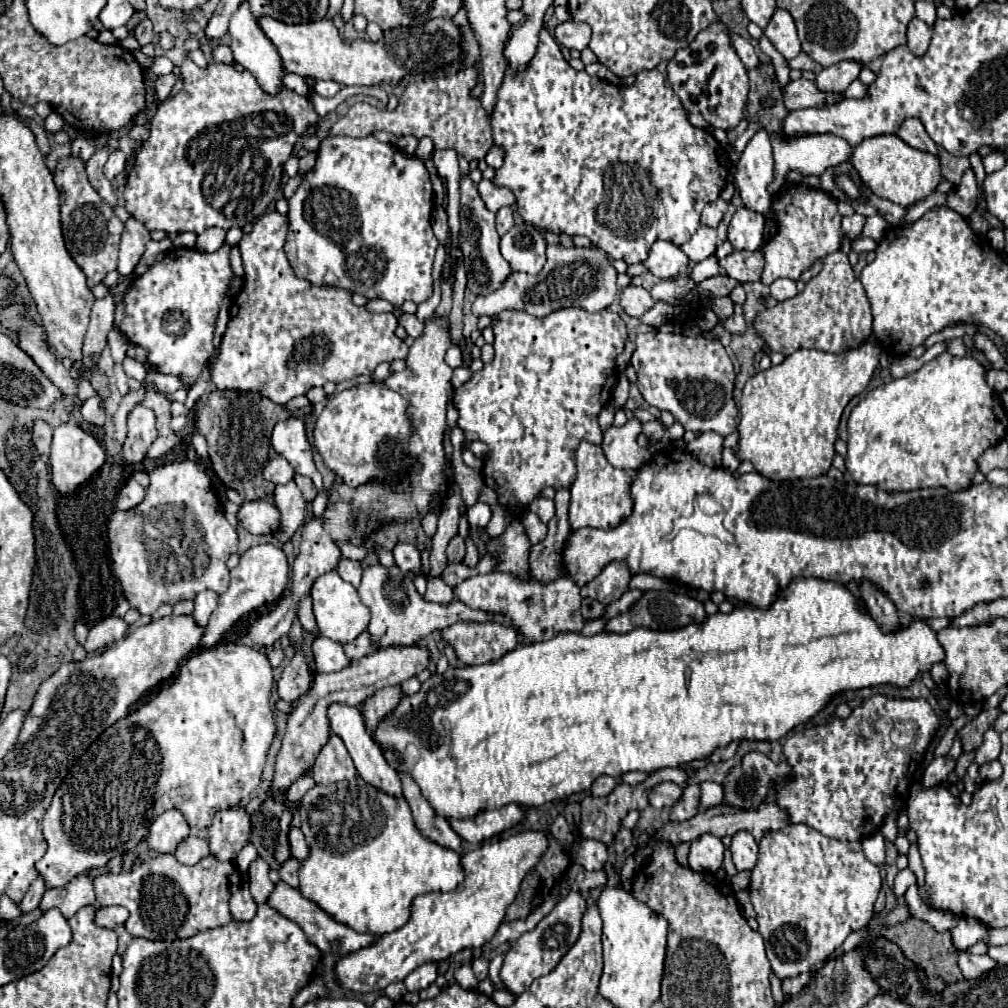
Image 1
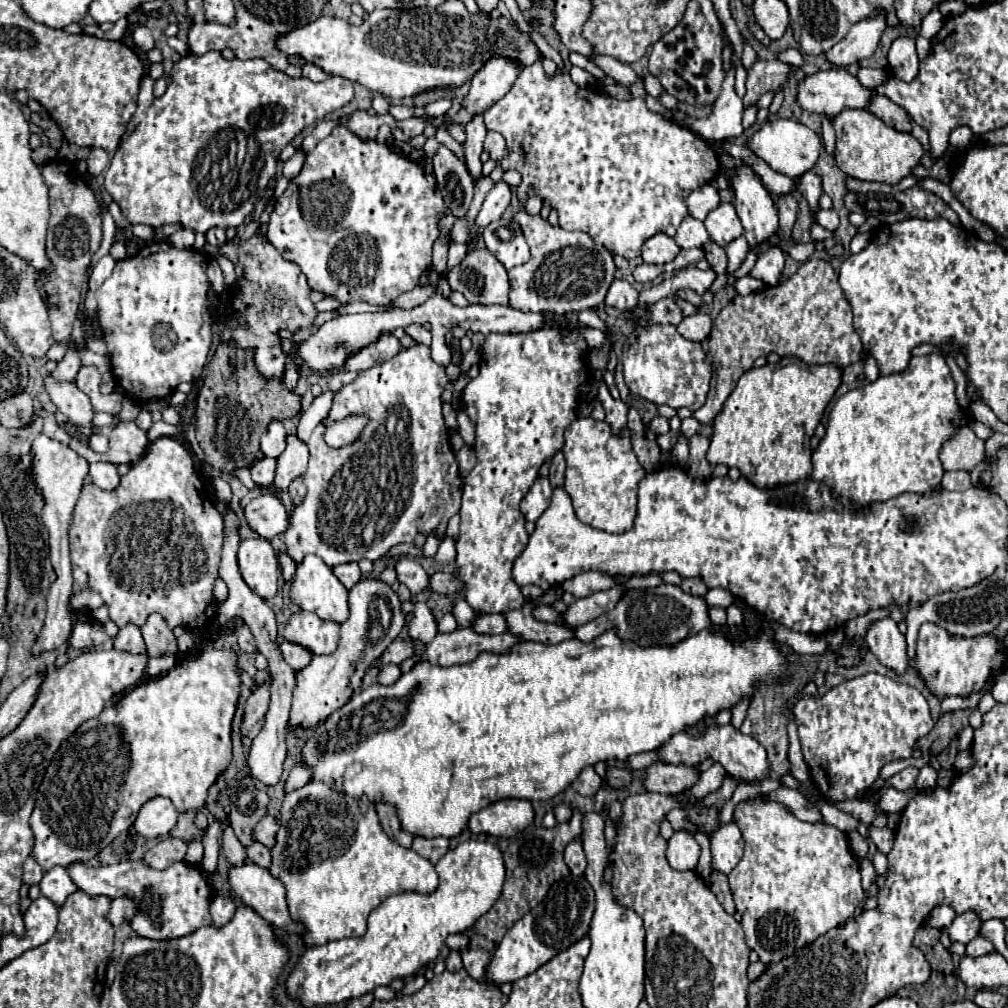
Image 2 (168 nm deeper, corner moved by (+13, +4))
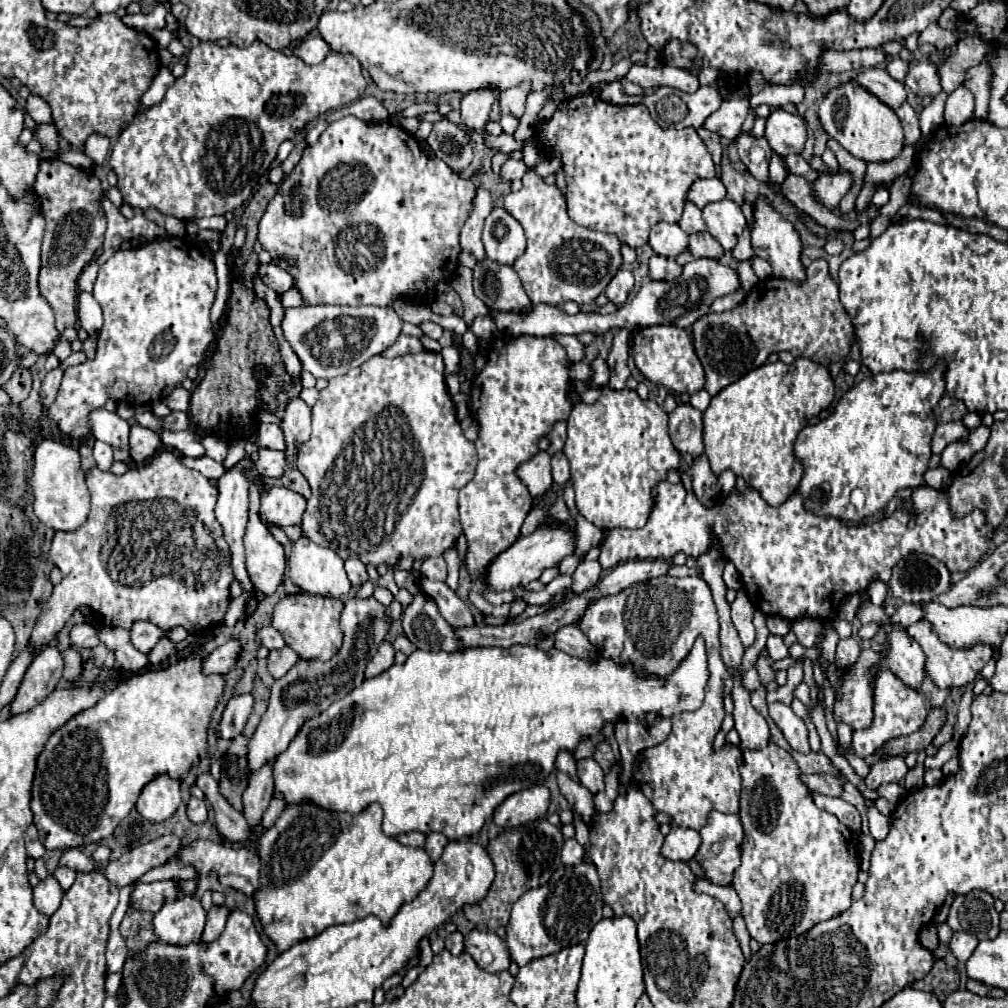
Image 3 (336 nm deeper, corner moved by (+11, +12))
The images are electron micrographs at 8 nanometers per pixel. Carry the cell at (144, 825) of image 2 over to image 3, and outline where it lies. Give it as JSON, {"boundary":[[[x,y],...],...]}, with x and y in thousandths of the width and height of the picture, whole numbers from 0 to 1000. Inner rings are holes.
{"boundary":[[[157,769],[139,787],[135,803],[143,813],[159,816],[175,807],[179,795],[179,777],[167,769]]]}

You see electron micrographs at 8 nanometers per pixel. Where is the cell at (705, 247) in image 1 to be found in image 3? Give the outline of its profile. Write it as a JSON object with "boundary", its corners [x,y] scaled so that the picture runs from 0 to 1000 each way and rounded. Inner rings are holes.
{"boundary":[[[685,199],[679,203],[679,211],[677,211],[677,217],[673,219],[673,223],[675,223],[677,229],[683,231],[683,233],[700,227],[698,217],[696,217],[696,209],[694,209],[688,201],[685,201]]]}

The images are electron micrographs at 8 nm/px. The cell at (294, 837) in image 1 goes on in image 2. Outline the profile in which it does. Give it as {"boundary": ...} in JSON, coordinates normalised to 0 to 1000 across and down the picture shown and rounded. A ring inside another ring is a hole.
{"boundary":[[[264,809],[256,814],[256,818],[252,822],[252,832],[268,842],[268,840],[272,840],[274,826],[276,826],[276,813],[272,809]]]}

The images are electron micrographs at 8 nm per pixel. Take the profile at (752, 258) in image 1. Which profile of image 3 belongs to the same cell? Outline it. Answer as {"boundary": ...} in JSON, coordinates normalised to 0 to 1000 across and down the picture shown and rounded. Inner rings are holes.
{"boundary":[[[702,229],[687,231],[685,241],[683,241],[683,249],[688,255],[704,255],[704,257],[714,257],[718,253],[716,243]]]}

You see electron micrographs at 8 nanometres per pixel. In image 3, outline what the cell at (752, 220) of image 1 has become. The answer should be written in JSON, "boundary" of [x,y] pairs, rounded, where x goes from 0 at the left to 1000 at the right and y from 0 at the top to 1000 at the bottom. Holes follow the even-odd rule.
{"boundary":[[[724,197],[712,199],[712,201],[702,201],[696,207],[700,215],[700,227],[702,231],[722,249],[728,247],[732,235],[740,227],[740,217],[736,213],[734,203],[730,203]]]}

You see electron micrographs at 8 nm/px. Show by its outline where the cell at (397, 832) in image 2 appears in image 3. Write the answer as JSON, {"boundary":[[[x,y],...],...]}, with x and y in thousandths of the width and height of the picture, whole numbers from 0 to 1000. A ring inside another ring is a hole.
{"boundary":[[[401,826],[401,828],[397,828],[397,830],[393,830],[397,836],[401,836],[401,838],[407,838],[407,840],[421,840],[421,828],[419,826]]]}

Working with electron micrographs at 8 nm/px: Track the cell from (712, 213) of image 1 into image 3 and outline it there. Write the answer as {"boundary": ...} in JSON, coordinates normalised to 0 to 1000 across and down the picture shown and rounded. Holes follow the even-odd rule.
{"boundary":[[[712,176],[708,178],[692,178],[683,188],[683,199],[692,203],[694,207],[706,199],[716,199],[720,195],[720,188]]]}

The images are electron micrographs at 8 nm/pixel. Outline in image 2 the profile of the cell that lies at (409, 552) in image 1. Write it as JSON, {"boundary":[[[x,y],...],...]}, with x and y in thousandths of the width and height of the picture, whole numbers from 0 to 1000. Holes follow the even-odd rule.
{"boundary":[[[397,551],[393,555],[393,568],[395,576],[401,578],[409,586],[409,590],[415,590],[425,582],[425,568],[417,561],[417,557],[411,557],[405,551]]]}

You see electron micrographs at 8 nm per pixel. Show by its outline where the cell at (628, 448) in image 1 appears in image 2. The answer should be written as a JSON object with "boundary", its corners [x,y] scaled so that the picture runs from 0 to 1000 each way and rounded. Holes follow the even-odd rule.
{"boundary":[[[593,386],[593,398],[601,406],[601,420],[609,432],[615,432],[623,420],[623,404],[619,398],[611,398],[603,386]]]}

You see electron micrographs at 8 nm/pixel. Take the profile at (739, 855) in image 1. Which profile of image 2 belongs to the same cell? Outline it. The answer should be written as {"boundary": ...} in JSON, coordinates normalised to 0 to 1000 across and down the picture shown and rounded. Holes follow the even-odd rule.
{"boundary":[[[730,816],[716,818],[708,828],[704,828],[706,836],[706,860],[716,866],[724,866],[730,858],[732,852],[736,852],[738,836],[736,836],[736,826]]]}

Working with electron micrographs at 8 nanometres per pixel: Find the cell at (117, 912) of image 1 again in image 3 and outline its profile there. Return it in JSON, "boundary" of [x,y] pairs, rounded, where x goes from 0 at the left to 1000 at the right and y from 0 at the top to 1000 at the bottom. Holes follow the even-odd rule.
{"boundary":[[[165,872],[165,874],[153,874],[145,878],[135,878],[131,886],[129,898],[137,904],[159,904],[159,900],[165,894],[179,892],[179,878],[177,872]]]}

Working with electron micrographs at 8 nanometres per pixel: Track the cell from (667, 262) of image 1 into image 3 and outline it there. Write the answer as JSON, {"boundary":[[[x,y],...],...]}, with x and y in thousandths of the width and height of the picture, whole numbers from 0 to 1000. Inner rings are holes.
{"boundary":[[[651,221],[645,229],[645,245],[663,257],[669,257],[673,251],[681,249],[683,233],[671,221]]]}

